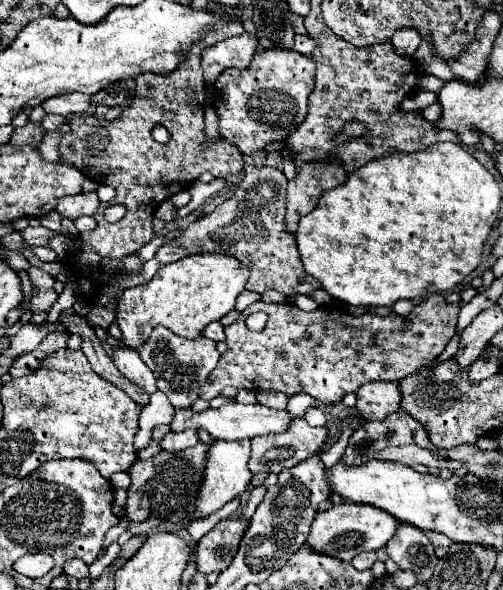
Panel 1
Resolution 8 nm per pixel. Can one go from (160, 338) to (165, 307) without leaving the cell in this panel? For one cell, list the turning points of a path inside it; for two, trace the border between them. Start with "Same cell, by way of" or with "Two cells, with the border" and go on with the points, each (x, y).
Two cells, with the border (137, 350), (149, 340), (151, 333), (158, 326), (167, 328), (170, 332), (176, 333), (185, 339), (193, 340), (202, 336)

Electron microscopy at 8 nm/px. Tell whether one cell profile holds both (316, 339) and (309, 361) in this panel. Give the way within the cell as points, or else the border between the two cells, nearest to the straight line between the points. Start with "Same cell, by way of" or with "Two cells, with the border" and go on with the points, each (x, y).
Same cell, by way of (306, 353)

